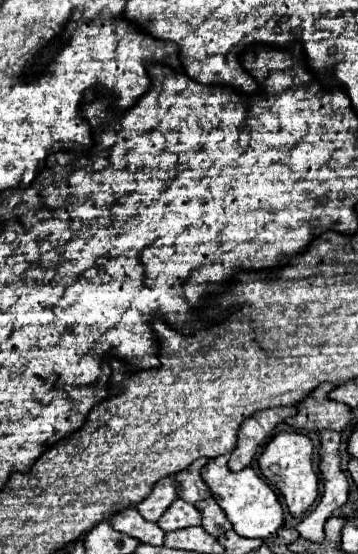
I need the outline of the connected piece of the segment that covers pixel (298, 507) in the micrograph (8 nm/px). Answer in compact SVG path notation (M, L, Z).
M280 431L268 441L268 445L264 447L264 451L258 457L262 475L270 481L270 485L280 489L288 505L288 511L294 517L300 517L302 513L306 513L318 497L318 477L312 467L312 453L314 453L314 445L306 435L294 433L294 431L290 433Z

